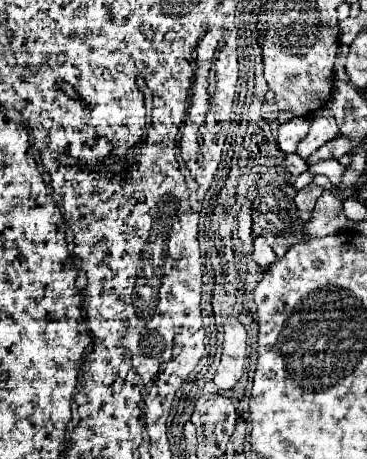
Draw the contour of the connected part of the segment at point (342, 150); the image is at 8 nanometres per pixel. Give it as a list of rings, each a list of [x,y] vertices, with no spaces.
[[[339,134],[339,136],[335,136],[331,142],[323,144],[315,154],[311,154],[311,160],[307,160],[307,164],[317,162],[317,160],[323,160],[323,158],[329,158],[329,156],[331,156],[331,158],[341,158],[341,156],[345,156],[349,150],[351,150],[351,138]]]

